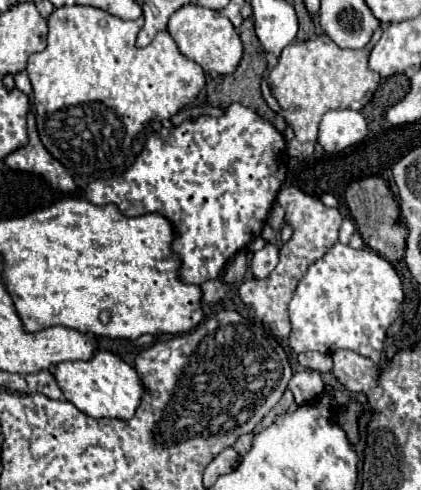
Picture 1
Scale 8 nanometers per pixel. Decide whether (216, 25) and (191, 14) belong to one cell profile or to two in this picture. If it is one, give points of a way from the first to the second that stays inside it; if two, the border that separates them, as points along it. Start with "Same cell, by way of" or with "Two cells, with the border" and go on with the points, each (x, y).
Same cell, by way of (202, 20)

